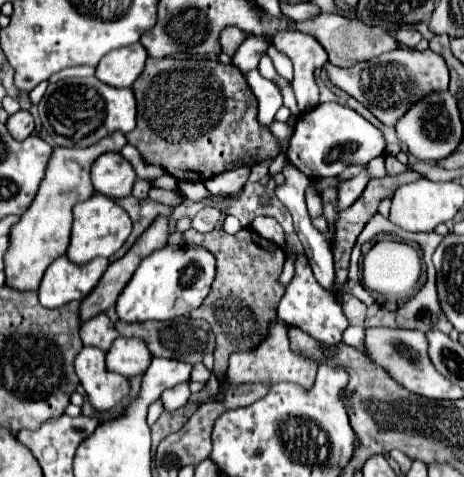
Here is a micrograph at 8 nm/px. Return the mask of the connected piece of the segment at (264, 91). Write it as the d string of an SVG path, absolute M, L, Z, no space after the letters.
M249 70L245 78L247 78L247 84L251 86L253 94L259 100L259 122L269 126L273 122L273 118L275 118L275 112L283 104L281 92L279 92L279 88L273 82L263 78L259 70Z

